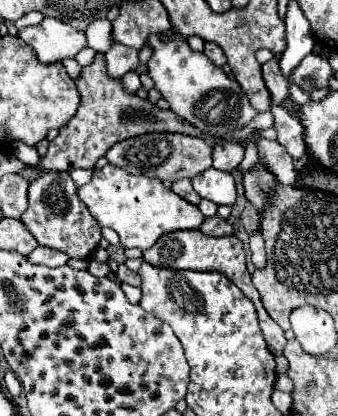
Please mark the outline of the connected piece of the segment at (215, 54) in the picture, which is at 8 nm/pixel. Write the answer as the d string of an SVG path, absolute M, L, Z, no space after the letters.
M205 43L205 51L203 51L215 65L219 65L219 67L223 67L225 63L227 63L227 57L225 57L225 53L221 51L221 47L217 47L215 43Z

